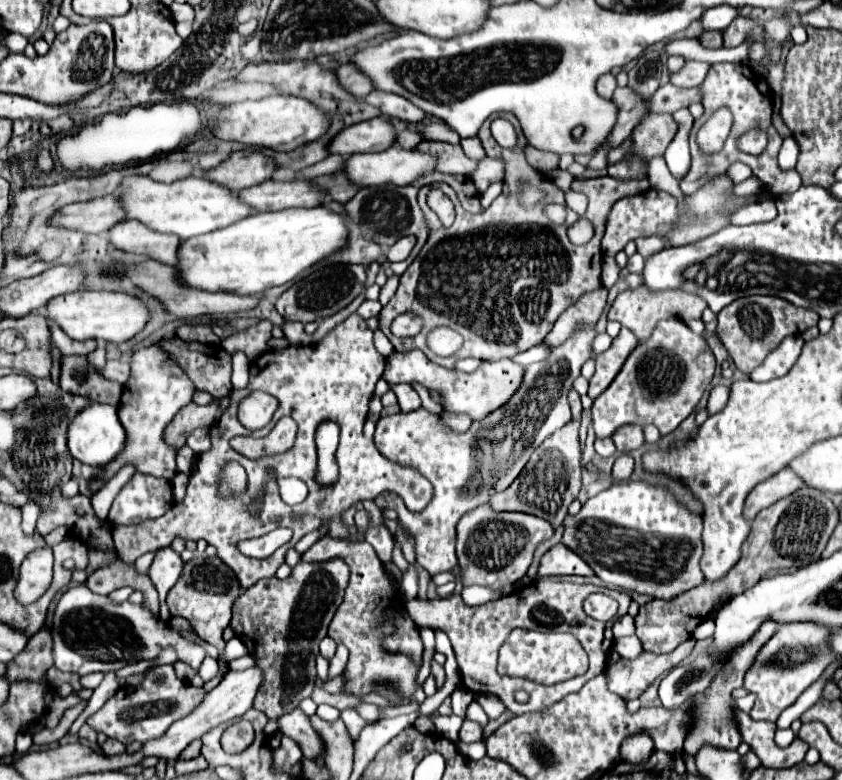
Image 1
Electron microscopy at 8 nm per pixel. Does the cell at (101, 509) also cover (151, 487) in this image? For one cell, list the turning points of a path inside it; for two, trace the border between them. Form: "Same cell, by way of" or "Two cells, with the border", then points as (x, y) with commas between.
Two cells, with the border (106, 519), (108, 517), (109, 510), (112, 506), (114, 499), (120, 493), (120, 490), (122, 490), (122, 488), (132, 479), (132, 476), (137, 471)

